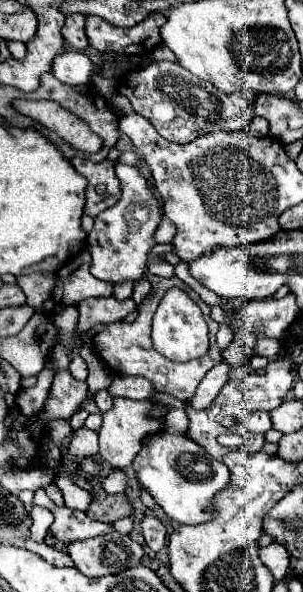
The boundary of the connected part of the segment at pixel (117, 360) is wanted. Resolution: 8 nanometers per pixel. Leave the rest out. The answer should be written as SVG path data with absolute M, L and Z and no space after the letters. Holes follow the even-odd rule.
M145 273L145 279L153 285L153 297L145 299L141 305L139 305L139 315L133 323L111 323L107 325L105 331L97 333L93 337L93 347L95 351L99 353L99 357L103 359L103 363L113 371L113 373L121 373L121 375L133 375L133 377L147 377L155 391L163 391L163 393L169 393L181 401L189 401L193 395L195 395L195 389L197 385L201 383L201 379L207 375L207 371L211 367L215 367L219 361L221 361L221 351L217 347L217 341L215 341L215 333L219 329L219 323L211 319L211 311L209 311L209 305L189 287L185 285L179 277L159 277L159 275L151 275L151 273ZM171 287L179 287L179 289L185 289L201 307L203 307L203 315L205 315L205 321L209 323L209 341L211 341L211 347L209 351L199 357L199 359L193 359L193 361L185 361L185 363L175 363L167 357L163 357L159 351L155 351L153 347L153 341L151 341L151 319L153 319L153 313L157 311L157 305L159 301L163 299L163 295L171 289Z

